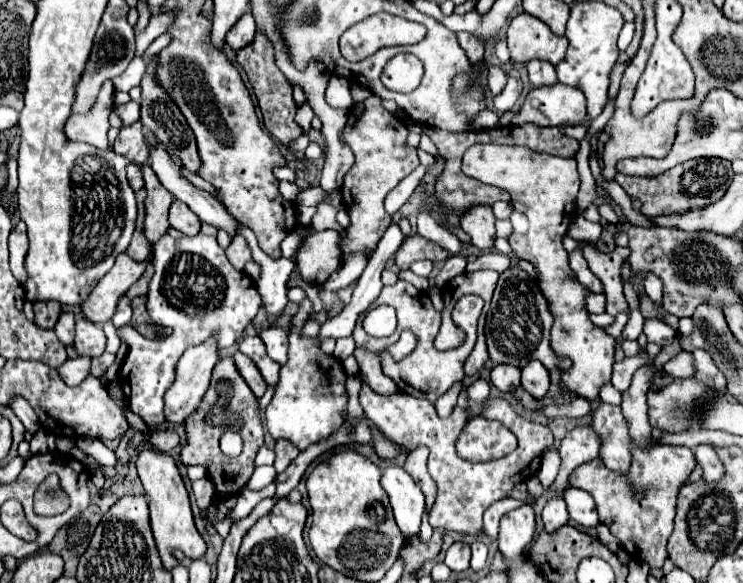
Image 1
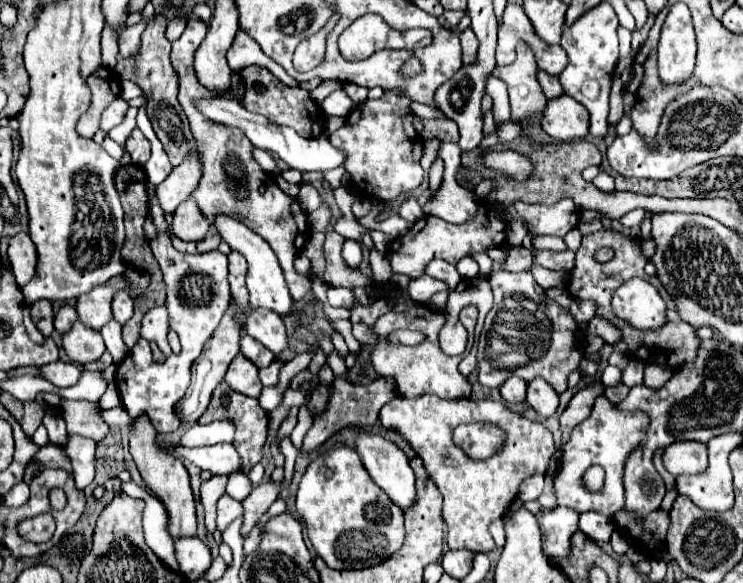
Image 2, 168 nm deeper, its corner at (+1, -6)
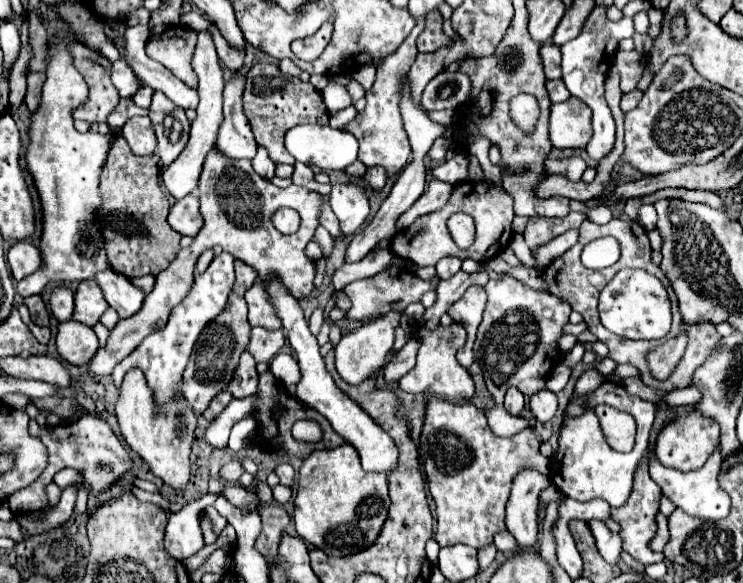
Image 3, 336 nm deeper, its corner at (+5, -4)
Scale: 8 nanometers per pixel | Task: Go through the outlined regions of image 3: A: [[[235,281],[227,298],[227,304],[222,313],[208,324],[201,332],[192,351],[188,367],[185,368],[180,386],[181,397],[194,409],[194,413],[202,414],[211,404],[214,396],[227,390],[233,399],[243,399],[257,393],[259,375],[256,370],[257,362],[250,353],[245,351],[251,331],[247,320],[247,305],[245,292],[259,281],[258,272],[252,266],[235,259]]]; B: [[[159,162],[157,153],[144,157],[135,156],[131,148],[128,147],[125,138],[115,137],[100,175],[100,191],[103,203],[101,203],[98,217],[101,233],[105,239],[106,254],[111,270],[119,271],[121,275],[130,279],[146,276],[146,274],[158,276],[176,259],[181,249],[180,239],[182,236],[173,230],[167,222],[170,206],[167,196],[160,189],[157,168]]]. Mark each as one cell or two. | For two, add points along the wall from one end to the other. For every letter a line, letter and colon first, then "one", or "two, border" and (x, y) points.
A: two, border (245, 351), (238, 359), (234, 373), (226, 386), (227, 389)
B: one

